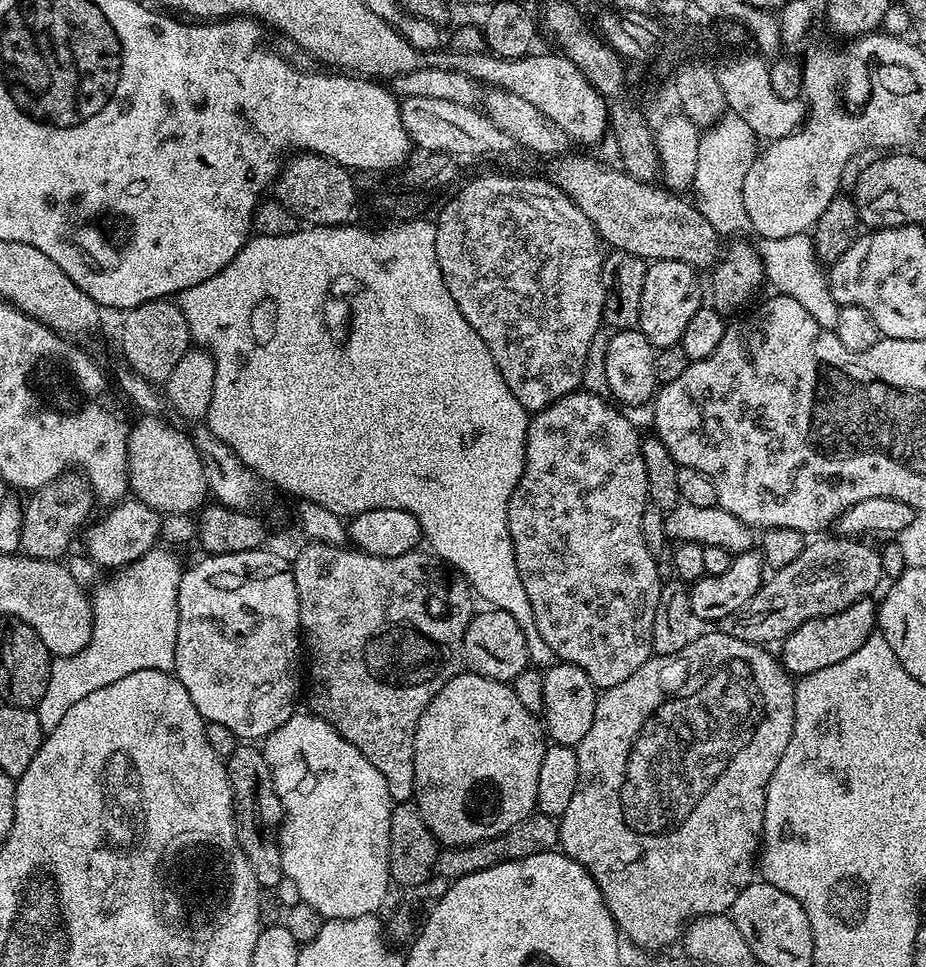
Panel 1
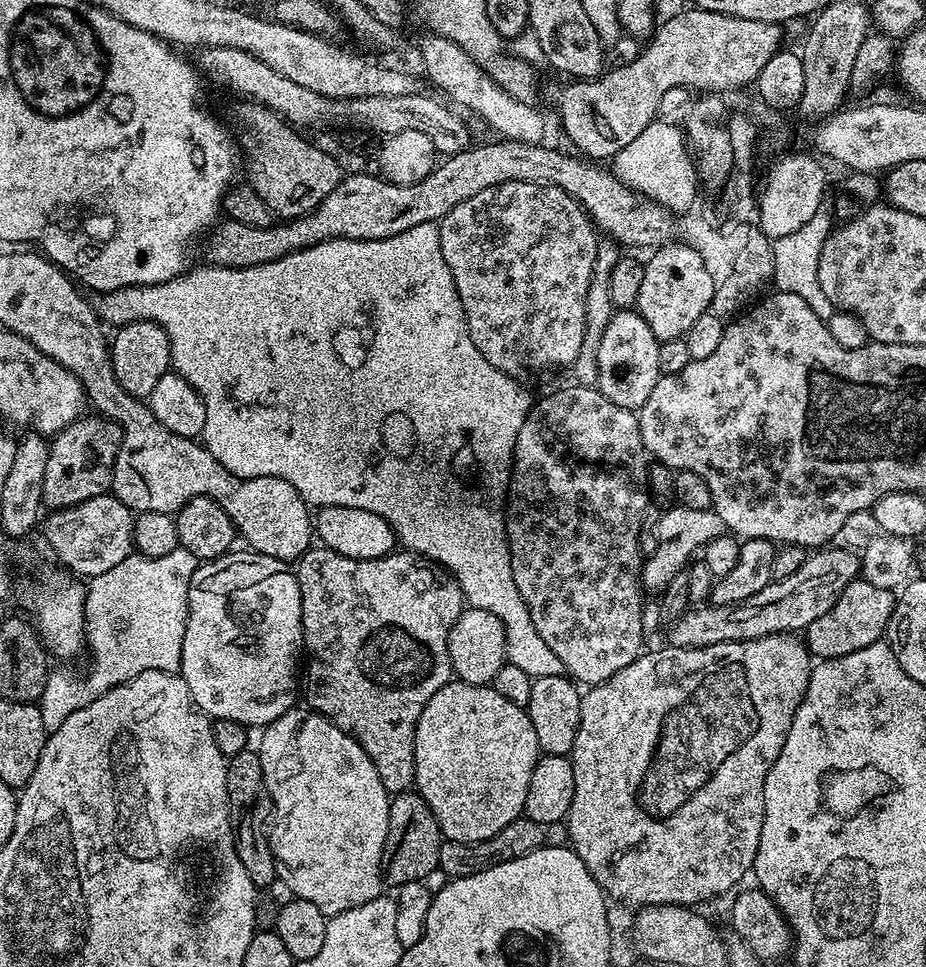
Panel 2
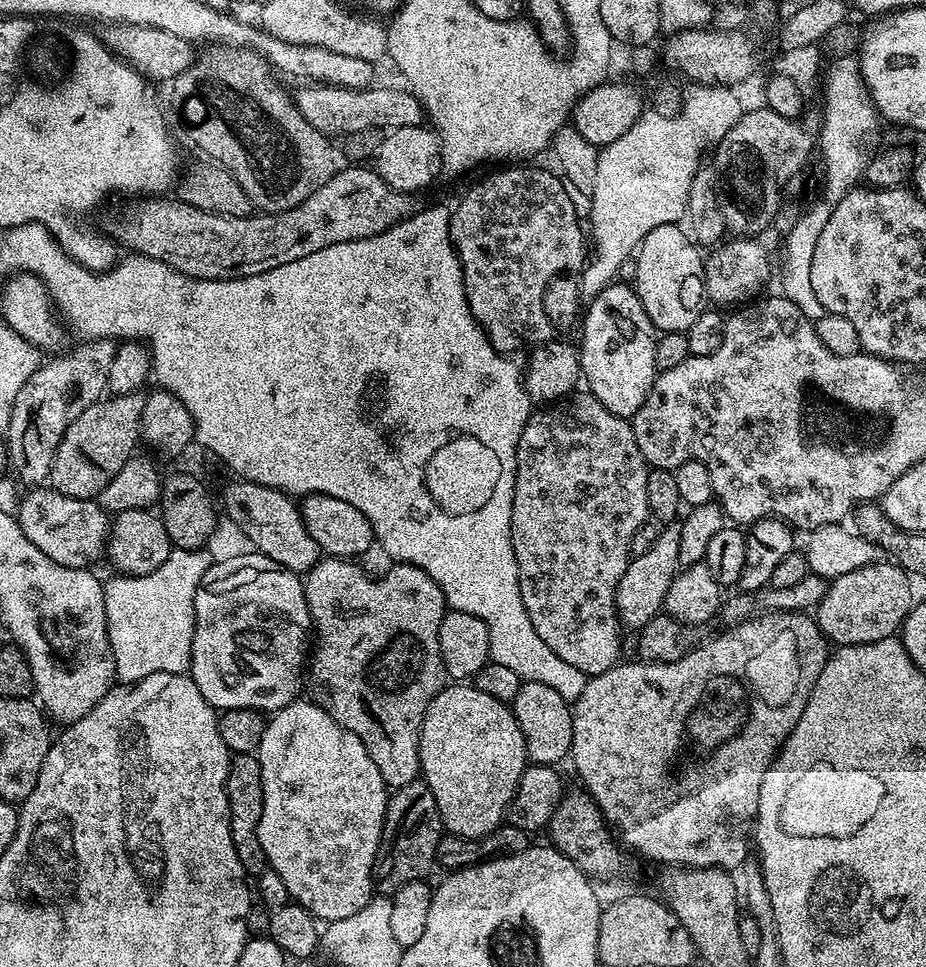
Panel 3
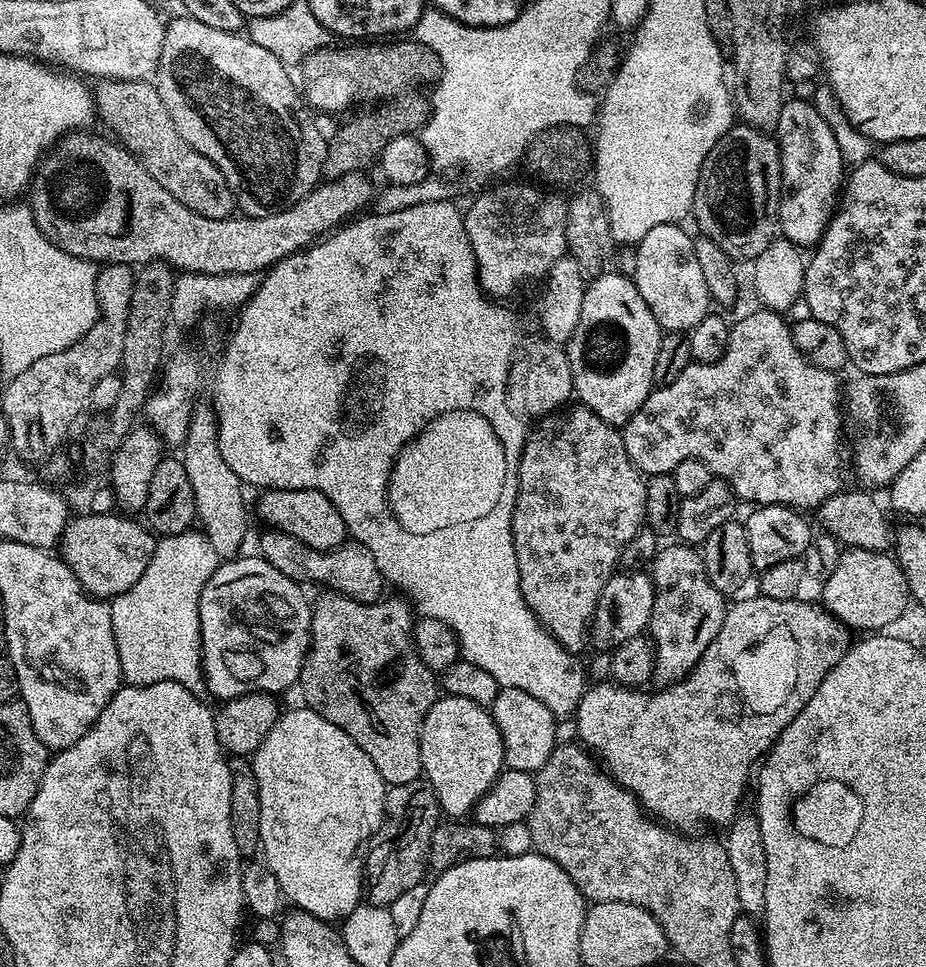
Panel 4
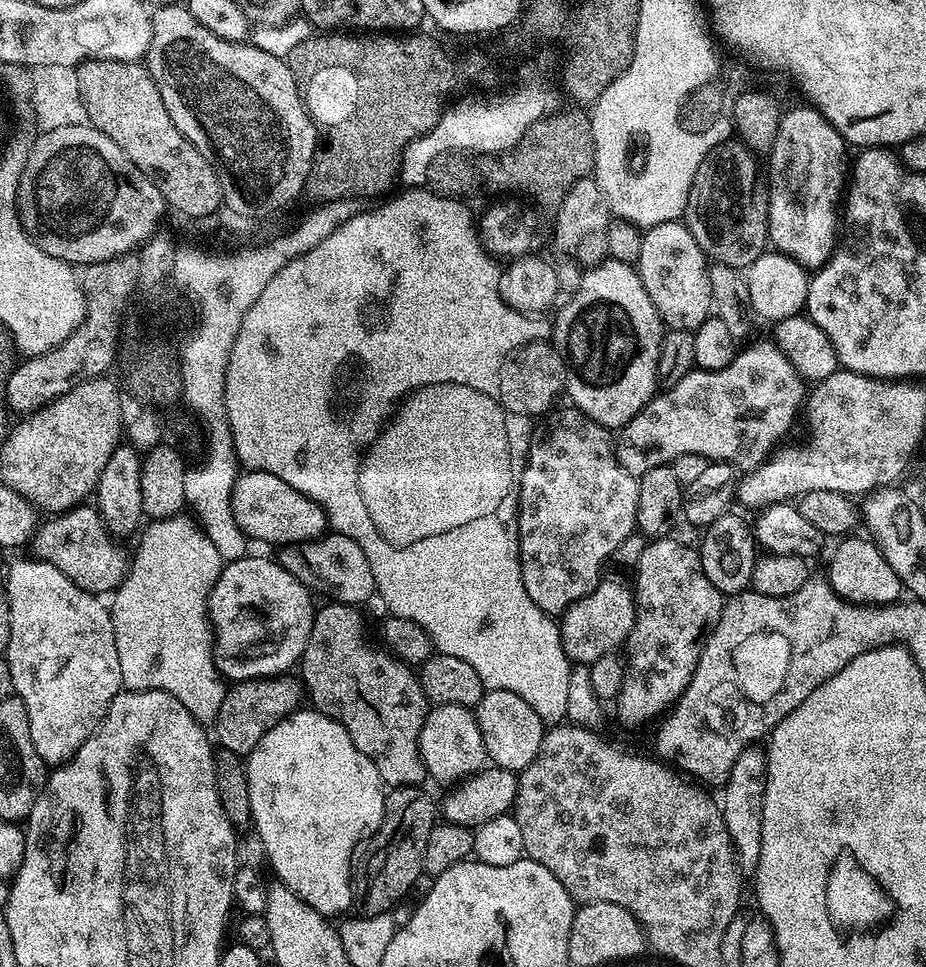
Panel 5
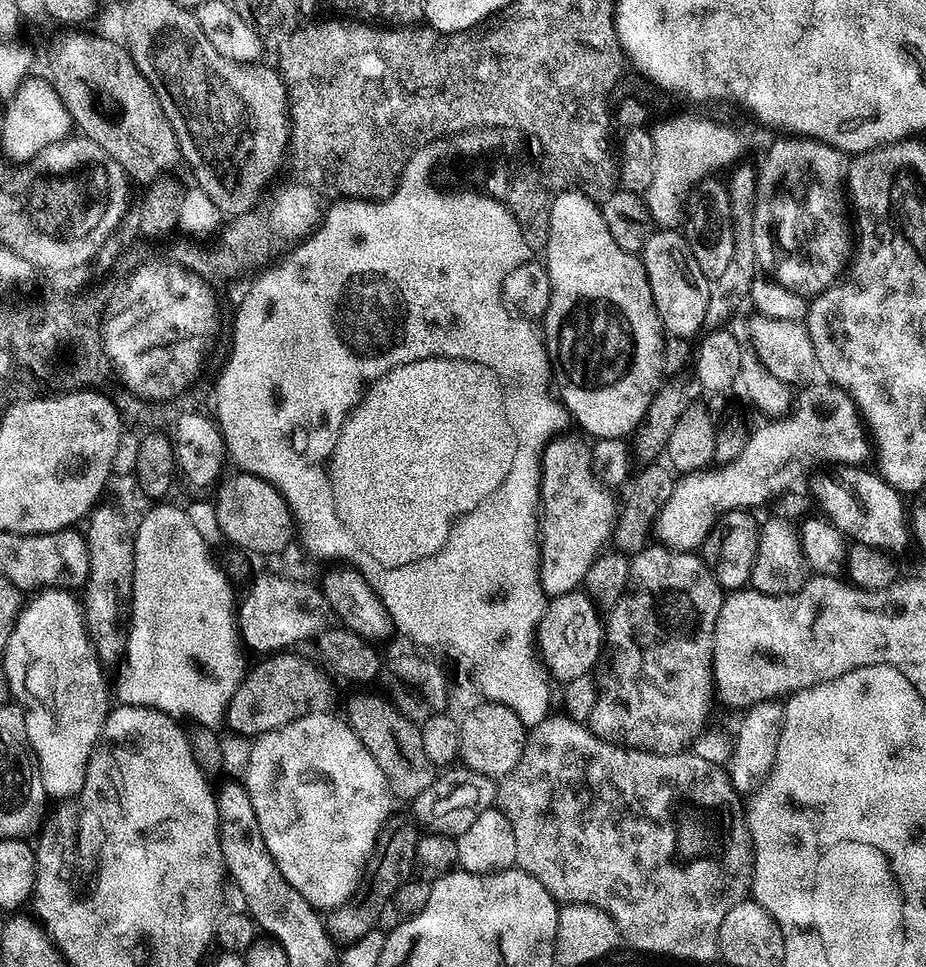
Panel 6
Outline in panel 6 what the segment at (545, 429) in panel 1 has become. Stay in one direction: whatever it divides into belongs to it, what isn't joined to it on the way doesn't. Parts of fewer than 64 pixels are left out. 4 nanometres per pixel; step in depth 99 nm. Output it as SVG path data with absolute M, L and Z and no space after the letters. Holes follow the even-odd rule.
M556 434L540 453L540 505L538 511L538 545L540 549L540 586L545 597L577 591L584 584L590 566L612 540L618 515L618 496L600 479L592 460L592 449L583 435Z

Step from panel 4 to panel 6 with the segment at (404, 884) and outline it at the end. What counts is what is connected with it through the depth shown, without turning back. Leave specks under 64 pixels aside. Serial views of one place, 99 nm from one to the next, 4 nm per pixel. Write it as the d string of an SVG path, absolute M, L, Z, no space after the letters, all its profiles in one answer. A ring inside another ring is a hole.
M389 815L383 830L380 831L372 857L369 858L364 870L362 891L348 903L343 904L341 908L331 909L327 913L328 932L333 940L341 945L351 944L353 940L362 938L362 934L373 931L379 925L376 923L379 922L380 915L383 914L384 907L388 904L388 899L417 871L416 851L421 833L407 815L406 817L396 815Z

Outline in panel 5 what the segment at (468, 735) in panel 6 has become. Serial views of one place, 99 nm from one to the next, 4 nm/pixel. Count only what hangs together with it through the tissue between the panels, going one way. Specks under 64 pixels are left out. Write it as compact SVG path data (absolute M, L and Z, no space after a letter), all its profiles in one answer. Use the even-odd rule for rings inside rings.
M510 690L485 691L484 697L474 705L478 730L482 734L484 755L497 768L505 768L517 774L524 771L538 754L538 746L542 746L542 738L546 725L538 714L526 702L526 698L518 698L518 694L510 694Z

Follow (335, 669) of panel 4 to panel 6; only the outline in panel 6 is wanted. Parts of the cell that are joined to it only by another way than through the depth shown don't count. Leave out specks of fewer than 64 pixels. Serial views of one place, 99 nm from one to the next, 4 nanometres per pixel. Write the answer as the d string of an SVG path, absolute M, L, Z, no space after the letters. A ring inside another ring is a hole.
M360 692L349 698L346 719L354 734L358 734L358 742L362 742L362 746L370 750L370 758L378 762L393 797L397 801L411 802L436 781L438 768L430 762L430 758L426 758L420 724L410 719L399 704L389 697L388 700L384 696L375 696L372 692Z

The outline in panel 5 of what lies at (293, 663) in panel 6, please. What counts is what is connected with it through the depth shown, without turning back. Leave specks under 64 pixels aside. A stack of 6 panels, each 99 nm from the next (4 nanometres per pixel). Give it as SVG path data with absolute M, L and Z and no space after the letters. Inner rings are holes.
M292 674L261 676L259 680L233 683L224 693L222 710L218 710L218 718L214 722L215 743L221 748L241 754L252 752L267 732L274 730L278 722L301 707L300 699L305 699L305 696L303 683Z

